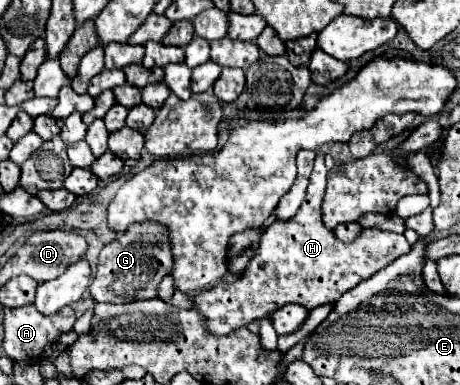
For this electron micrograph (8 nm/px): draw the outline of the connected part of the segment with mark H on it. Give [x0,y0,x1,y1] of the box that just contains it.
[194,152,410,334]

